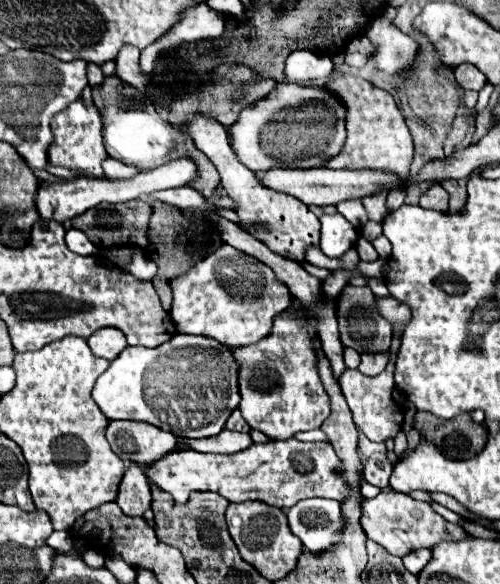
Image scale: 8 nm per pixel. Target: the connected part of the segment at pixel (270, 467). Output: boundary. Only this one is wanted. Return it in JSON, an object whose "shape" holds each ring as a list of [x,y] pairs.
{"shape":[[[295,438],[267,444],[251,444],[247,450],[235,454],[201,454],[193,450],[173,452],[157,460],[147,478],[169,492],[175,502],[185,504],[195,490],[211,490],[229,502],[259,500],[269,506],[287,510],[303,498],[333,498],[347,496],[347,484],[339,476],[339,458],[329,442],[299,442]]]}

